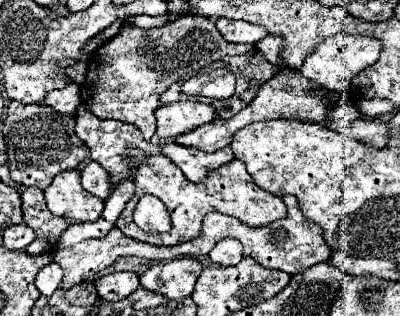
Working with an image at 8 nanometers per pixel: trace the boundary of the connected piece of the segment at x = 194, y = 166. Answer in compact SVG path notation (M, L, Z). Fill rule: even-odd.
M169 143L163 147L163 151L183 171L183 175L191 183L201 183L209 175L209 171L213 171L213 169L217 169L233 159L231 147L225 147L221 151L215 151L215 153L205 153L199 149Z

